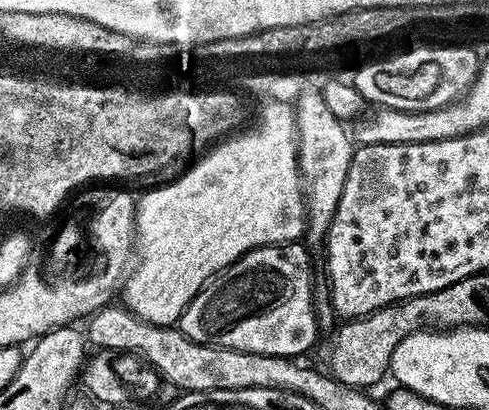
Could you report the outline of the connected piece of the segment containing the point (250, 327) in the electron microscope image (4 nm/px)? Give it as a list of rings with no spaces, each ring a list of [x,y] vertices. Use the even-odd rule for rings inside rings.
[[[295,242],[292,244],[272,244],[268,248],[253,248],[245,252],[235,264],[229,264],[222,272],[219,272],[213,280],[209,280],[196,295],[190,299],[190,305],[182,312],[180,330],[188,338],[192,338],[201,344],[211,344],[217,348],[231,348],[232,350],[244,350],[252,354],[272,354],[273,356],[288,356],[291,358],[301,357],[301,352],[306,352],[314,344],[314,339],[320,334],[318,316],[315,312],[314,291],[314,268],[310,265],[311,249],[305,243]]]

